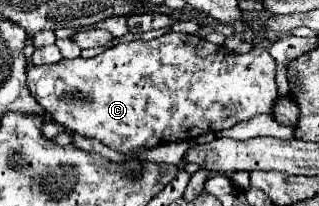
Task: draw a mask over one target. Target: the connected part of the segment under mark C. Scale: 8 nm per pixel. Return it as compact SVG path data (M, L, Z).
M168 32L156 40L134 40L128 44L118 44L114 48L104 50L102 54L94 56L94 58L76 58L76 60L60 60L58 64L52 66L32 66L26 72L28 80L28 90L30 94L36 98L36 102L52 116L56 118L56 122L60 122L62 126L68 126L68 130L76 130L78 134L84 134L86 138L96 138L100 142L104 142L106 146L110 146L112 150L118 152L138 152L138 150L146 150L146 148L154 148L160 144L168 144L168 142L178 142L178 140L194 140L200 134L208 134L208 132L220 132L224 128L232 128L238 122L250 120L256 114L274 114L274 106L278 100L278 90L276 90L276 62L274 58L268 54L266 48L262 46L254 46L248 54L234 54L224 46L212 44L200 36L194 34L184 34L184 32Z

